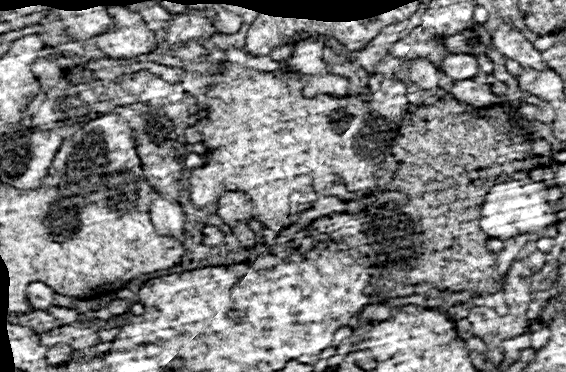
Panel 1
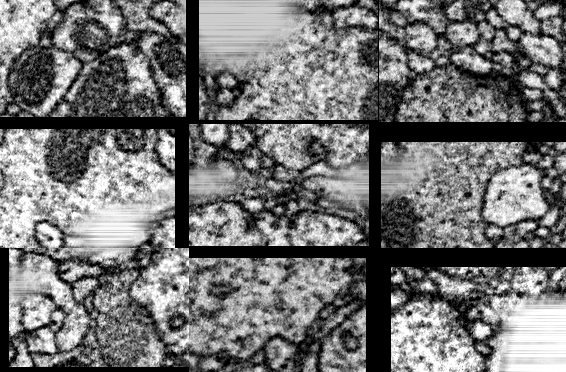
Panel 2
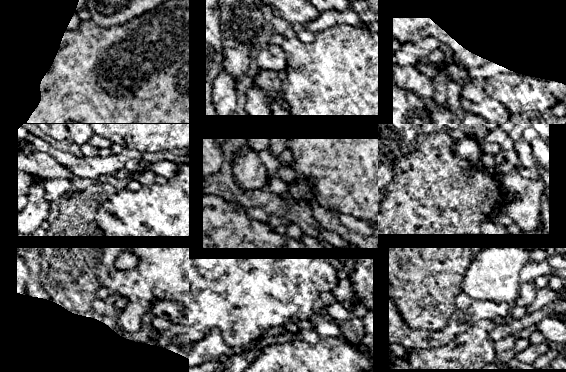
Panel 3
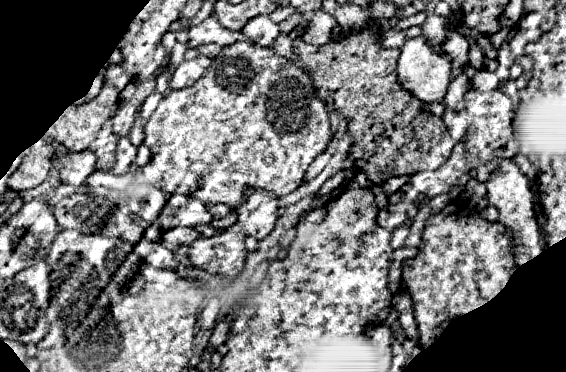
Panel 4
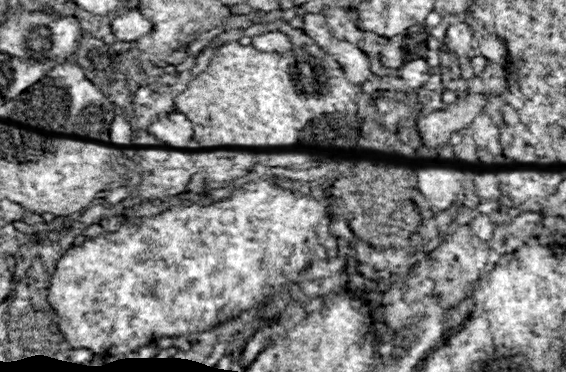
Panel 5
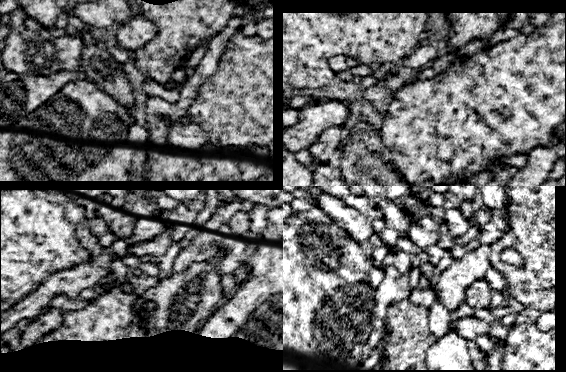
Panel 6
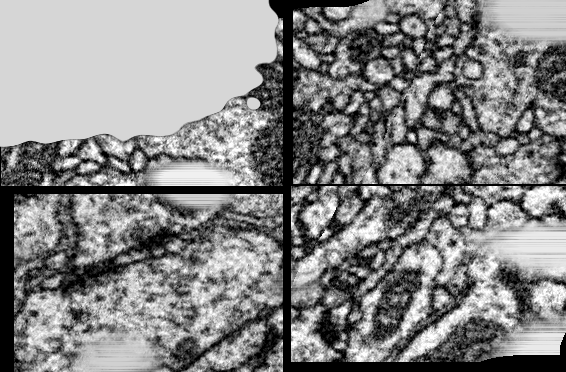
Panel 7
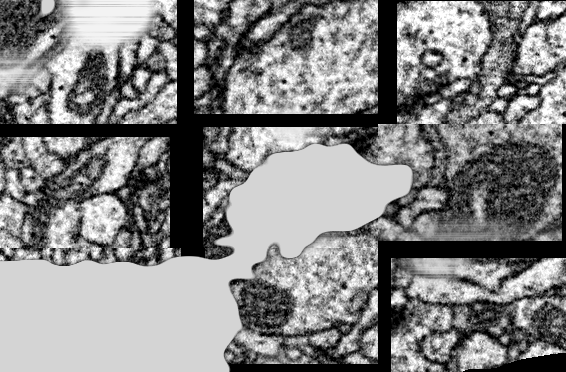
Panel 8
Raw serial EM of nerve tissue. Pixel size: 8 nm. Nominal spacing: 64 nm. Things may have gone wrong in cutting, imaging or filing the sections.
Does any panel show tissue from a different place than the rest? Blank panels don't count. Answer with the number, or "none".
none

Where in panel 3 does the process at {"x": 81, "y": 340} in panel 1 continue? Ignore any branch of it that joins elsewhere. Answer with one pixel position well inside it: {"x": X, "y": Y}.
{"x": 40, "y": 165}

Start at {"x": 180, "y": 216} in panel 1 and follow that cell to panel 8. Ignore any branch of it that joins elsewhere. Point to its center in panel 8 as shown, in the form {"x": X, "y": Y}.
{"x": 426, "y": 223}

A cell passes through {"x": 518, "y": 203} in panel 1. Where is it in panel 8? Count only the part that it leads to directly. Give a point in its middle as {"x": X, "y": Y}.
{"x": 101, "y": 216}

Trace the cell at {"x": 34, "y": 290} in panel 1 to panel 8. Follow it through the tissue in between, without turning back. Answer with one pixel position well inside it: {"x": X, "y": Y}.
{"x": 518, "y": 105}

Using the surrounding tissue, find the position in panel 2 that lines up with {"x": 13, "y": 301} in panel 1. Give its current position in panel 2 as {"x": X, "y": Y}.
{"x": 19, "y": 240}

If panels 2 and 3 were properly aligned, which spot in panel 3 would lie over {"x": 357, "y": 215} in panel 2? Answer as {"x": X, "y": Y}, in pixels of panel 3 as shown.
{"x": 333, "y": 264}

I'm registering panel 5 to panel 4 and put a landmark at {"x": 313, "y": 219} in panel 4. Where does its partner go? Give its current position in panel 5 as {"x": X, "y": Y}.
{"x": 261, "y": 196}

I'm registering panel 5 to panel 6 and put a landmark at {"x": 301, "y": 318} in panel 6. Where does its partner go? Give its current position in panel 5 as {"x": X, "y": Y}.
{"x": 288, "y": 133}

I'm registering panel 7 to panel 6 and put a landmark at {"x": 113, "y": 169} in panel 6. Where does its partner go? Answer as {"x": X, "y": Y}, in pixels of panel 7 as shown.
{"x": 49, "y": 200}

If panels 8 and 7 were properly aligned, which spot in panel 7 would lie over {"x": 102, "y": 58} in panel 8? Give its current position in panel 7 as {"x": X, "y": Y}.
{"x": 381, "y": 311}

